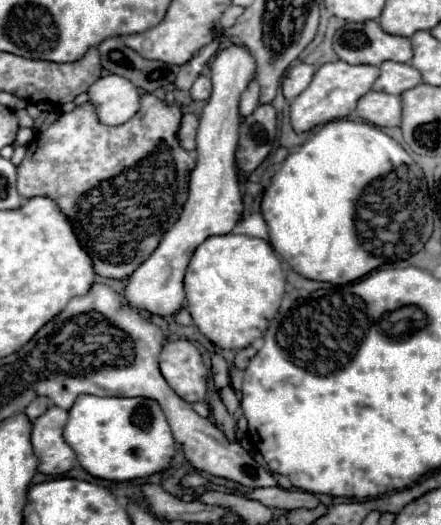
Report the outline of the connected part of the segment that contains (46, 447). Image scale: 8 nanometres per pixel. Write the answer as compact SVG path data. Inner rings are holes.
M50 407L32 423L32 447L40 459L38 471L44 475L64 475L74 467L76 455L64 441L62 431L68 421L68 411Z

